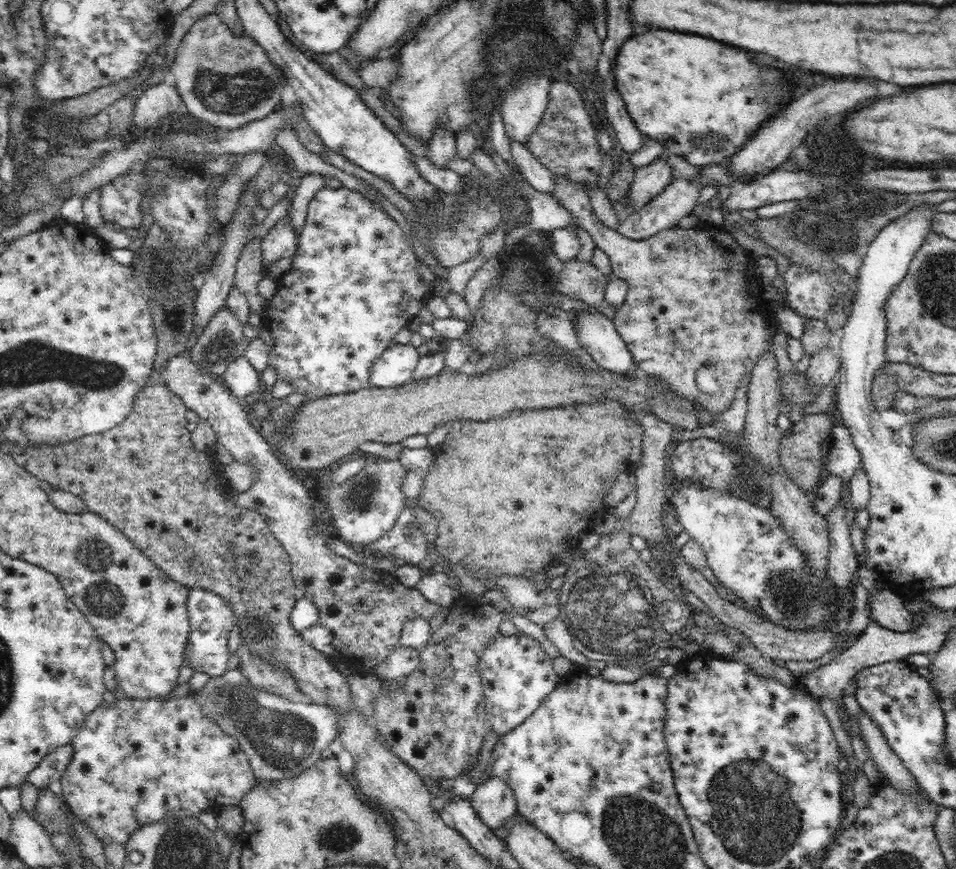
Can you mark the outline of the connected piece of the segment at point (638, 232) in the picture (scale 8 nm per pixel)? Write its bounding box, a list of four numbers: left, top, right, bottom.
[618,162,776,240]

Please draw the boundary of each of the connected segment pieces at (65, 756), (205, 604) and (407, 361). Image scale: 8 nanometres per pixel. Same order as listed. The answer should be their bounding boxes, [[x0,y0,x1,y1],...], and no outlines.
[[28,744,74,792],[182,590,236,678],[368,344,424,388]]

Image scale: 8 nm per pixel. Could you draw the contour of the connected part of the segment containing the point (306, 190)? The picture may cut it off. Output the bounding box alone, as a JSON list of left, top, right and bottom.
[290,174,336,246]

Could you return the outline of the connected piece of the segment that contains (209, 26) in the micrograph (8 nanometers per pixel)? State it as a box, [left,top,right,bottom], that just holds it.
[170,14,286,130]

